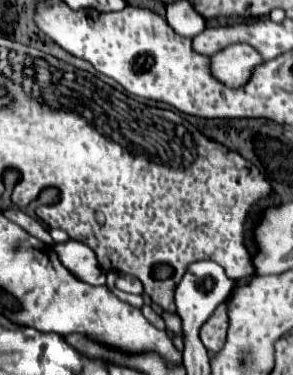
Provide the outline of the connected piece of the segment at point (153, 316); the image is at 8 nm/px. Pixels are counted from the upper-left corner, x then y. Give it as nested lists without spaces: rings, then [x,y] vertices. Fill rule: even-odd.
[[[144,304],[144,306],[142,306],[142,314],[144,314],[144,318],[146,318],[152,326],[156,326],[158,330],[166,330],[162,316],[160,316],[160,314],[156,314],[156,312],[150,308],[150,304]]]

